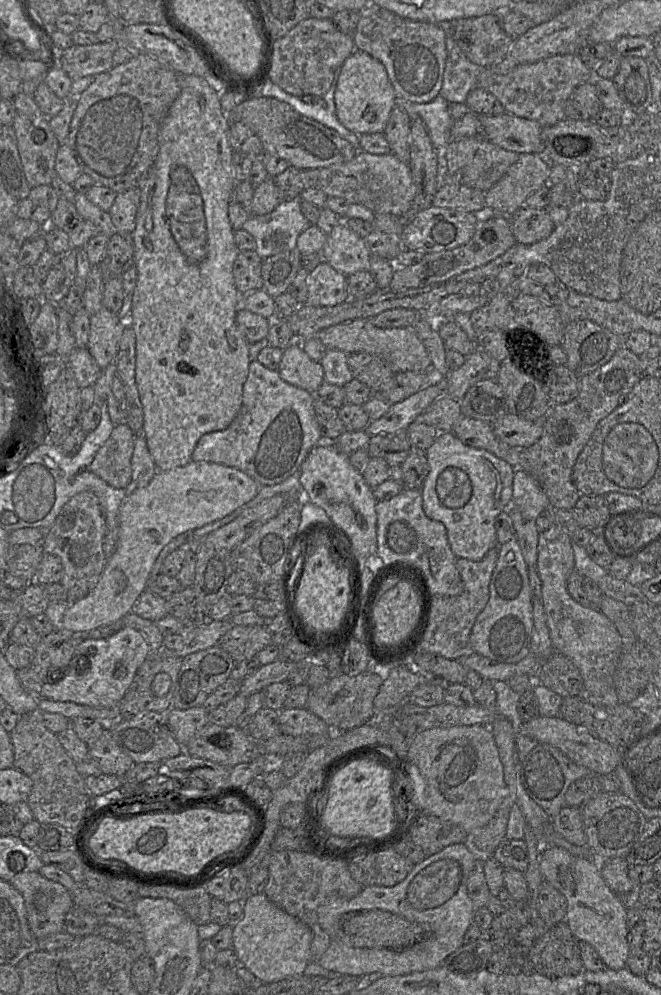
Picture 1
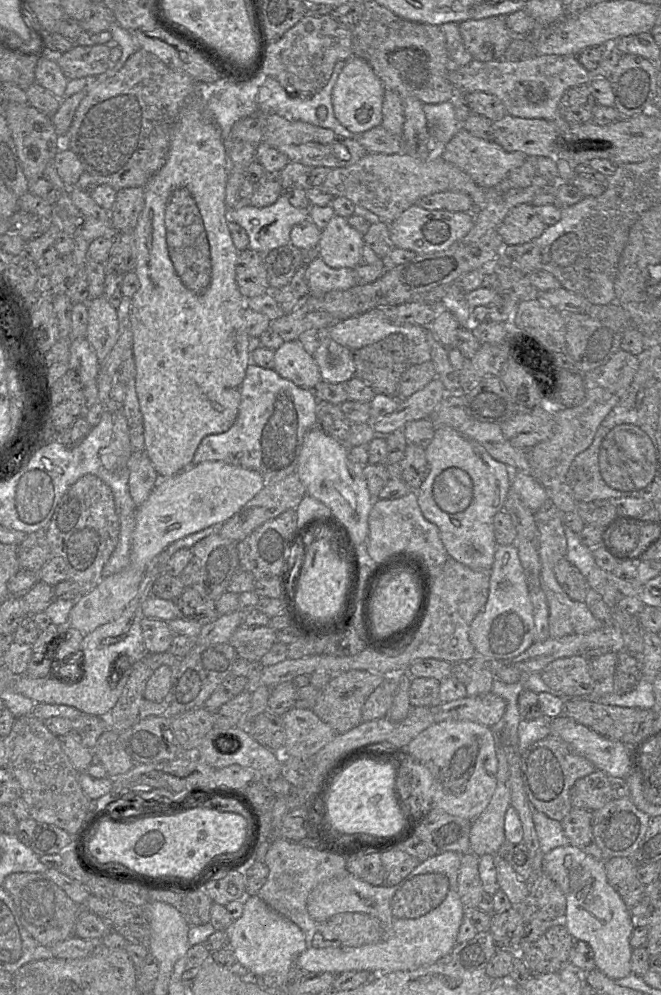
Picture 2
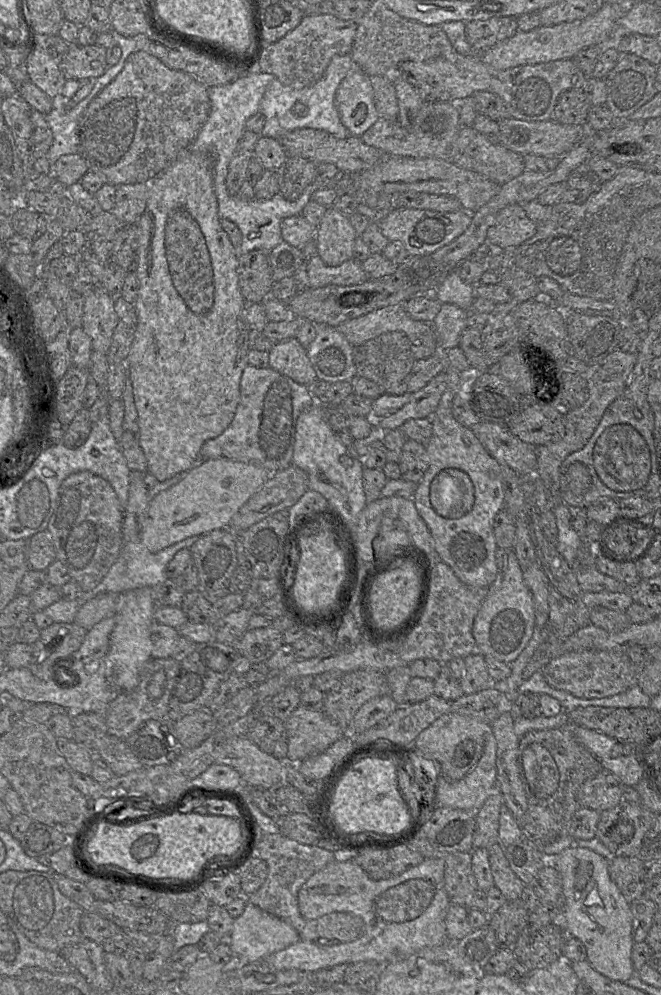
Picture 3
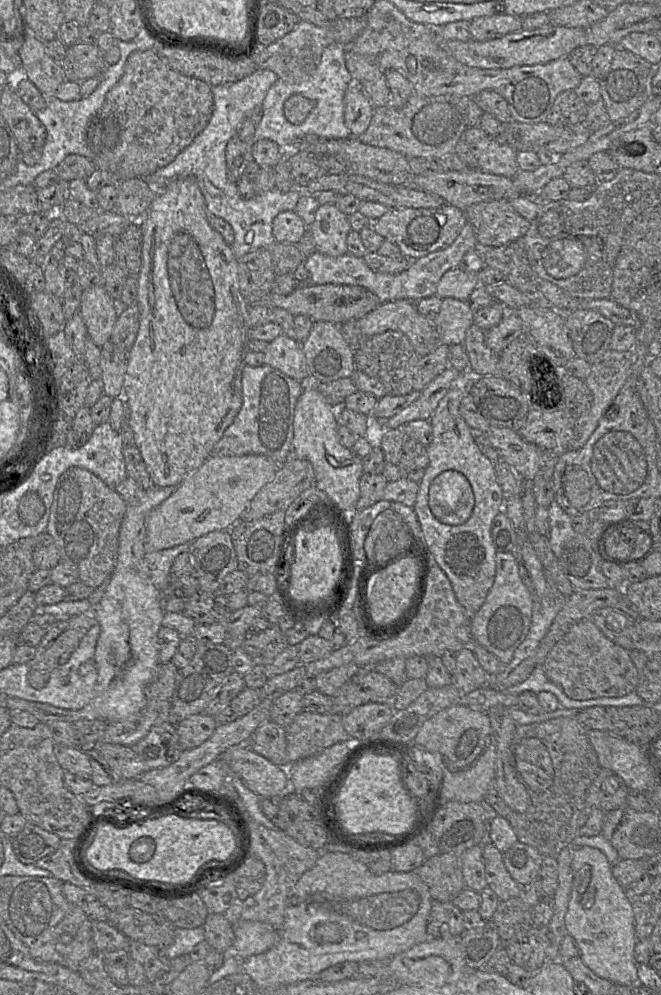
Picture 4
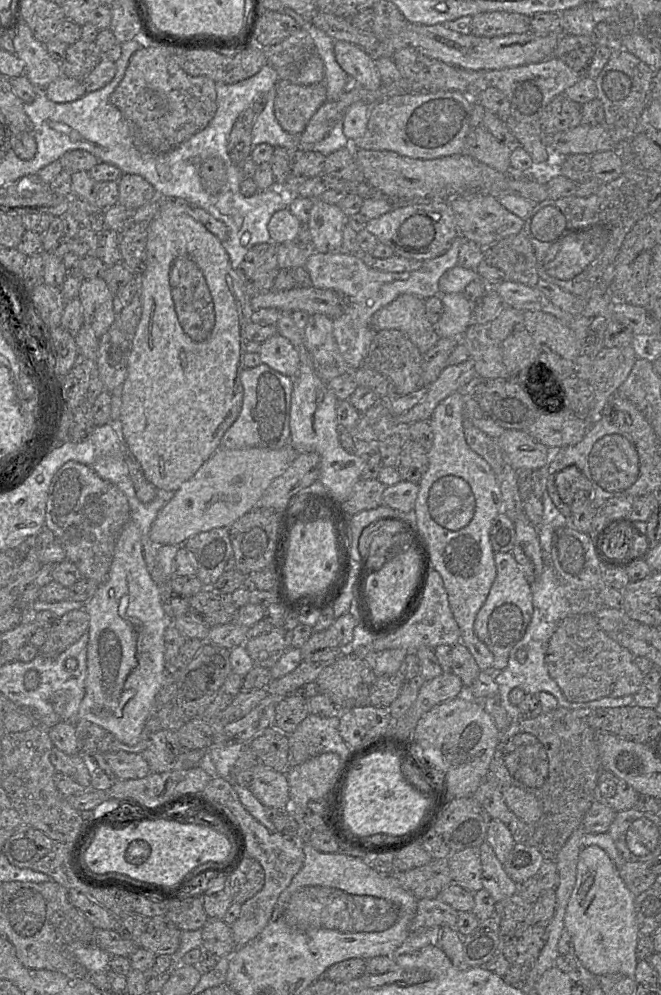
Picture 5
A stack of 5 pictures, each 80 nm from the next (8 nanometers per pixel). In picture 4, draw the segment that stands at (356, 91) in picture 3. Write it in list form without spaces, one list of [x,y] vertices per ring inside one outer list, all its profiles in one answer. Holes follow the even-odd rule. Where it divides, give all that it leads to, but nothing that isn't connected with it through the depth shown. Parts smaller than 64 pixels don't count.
[[[353,85],[345,94],[344,107],[344,121],[351,137],[361,136],[371,122],[374,106],[366,94]]]

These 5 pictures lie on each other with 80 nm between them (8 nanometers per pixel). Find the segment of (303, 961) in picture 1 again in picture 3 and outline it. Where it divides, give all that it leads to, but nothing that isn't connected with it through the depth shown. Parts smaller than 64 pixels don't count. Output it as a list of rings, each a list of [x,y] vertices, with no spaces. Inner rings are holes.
[[[249,902],[246,903],[242,915],[234,919],[232,932],[228,936],[233,955],[241,957],[245,962],[262,962],[267,956],[299,940],[300,935],[293,926]]]

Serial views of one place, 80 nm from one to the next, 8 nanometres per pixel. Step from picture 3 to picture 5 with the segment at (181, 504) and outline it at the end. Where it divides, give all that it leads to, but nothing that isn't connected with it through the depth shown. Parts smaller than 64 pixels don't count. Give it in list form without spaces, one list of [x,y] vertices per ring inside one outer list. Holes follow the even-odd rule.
[[[291,445],[280,449],[219,447],[160,509],[150,529],[150,540],[156,546],[183,546],[198,533],[229,528],[258,506],[266,489],[287,470],[298,454]]]

